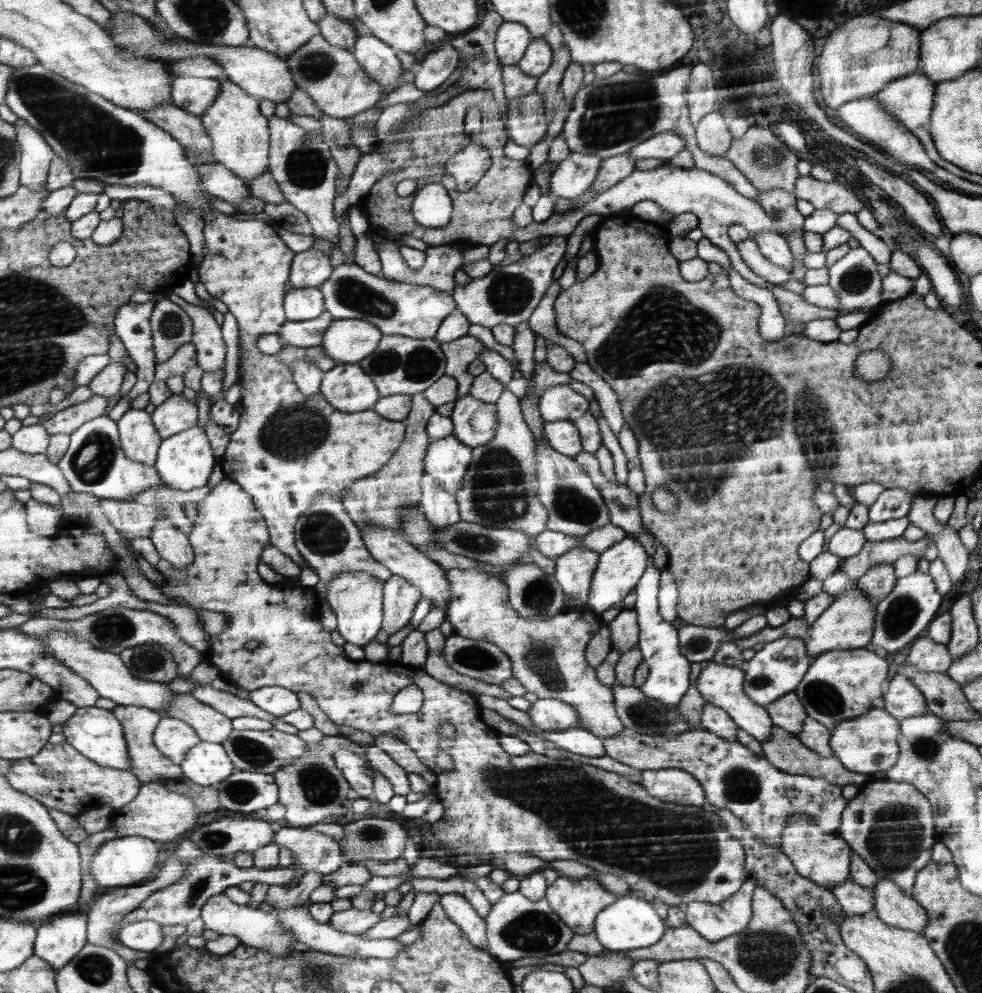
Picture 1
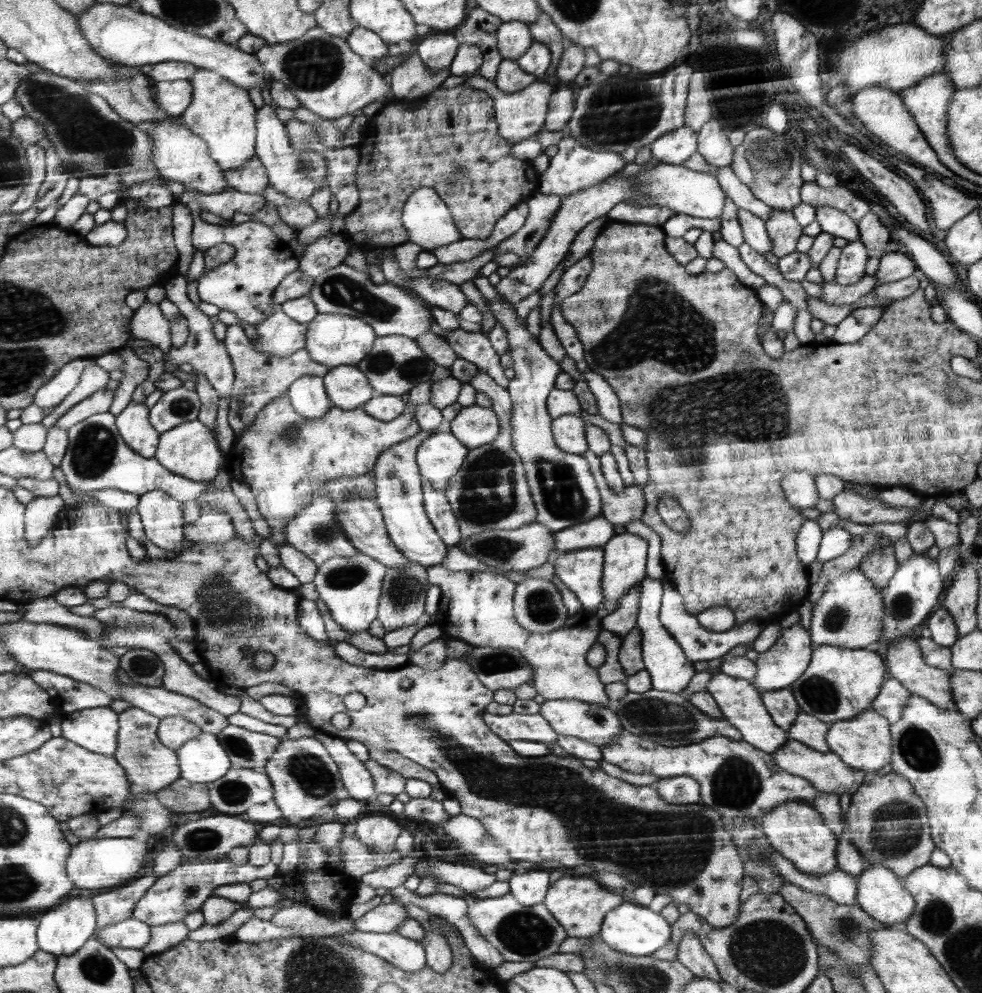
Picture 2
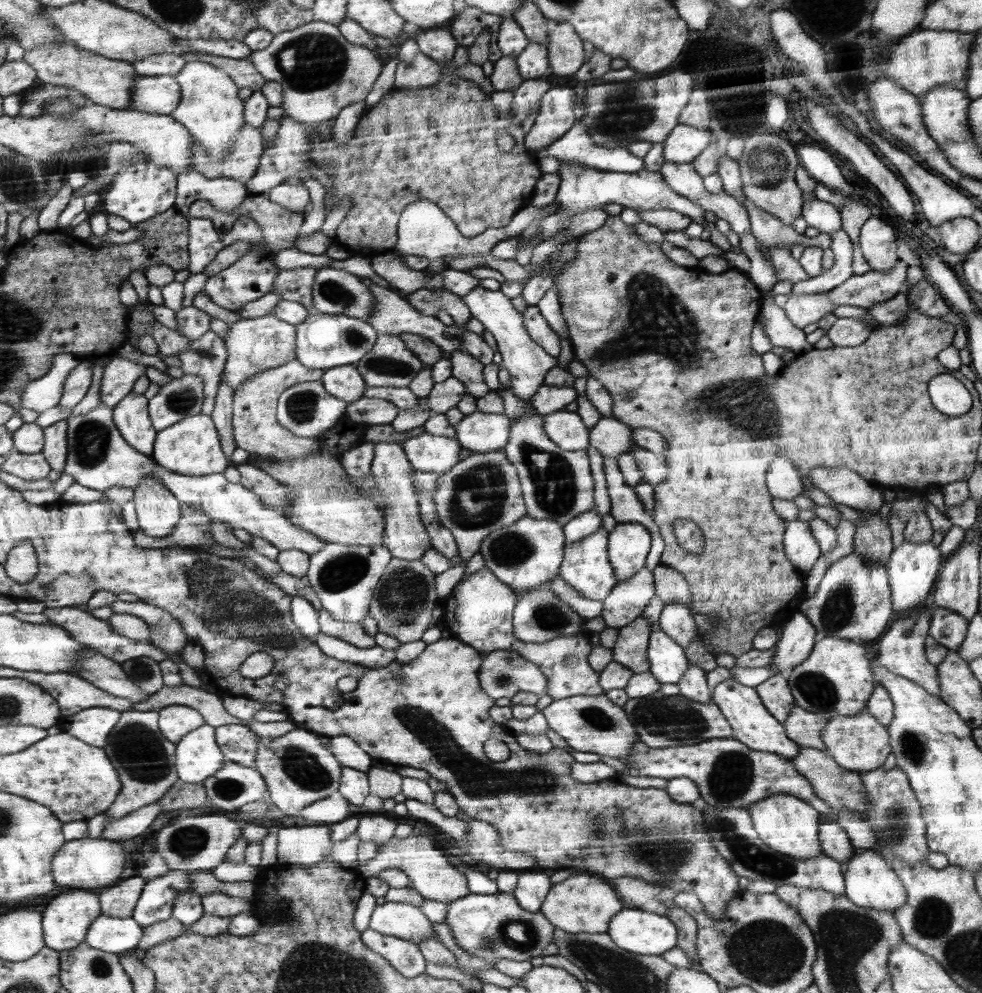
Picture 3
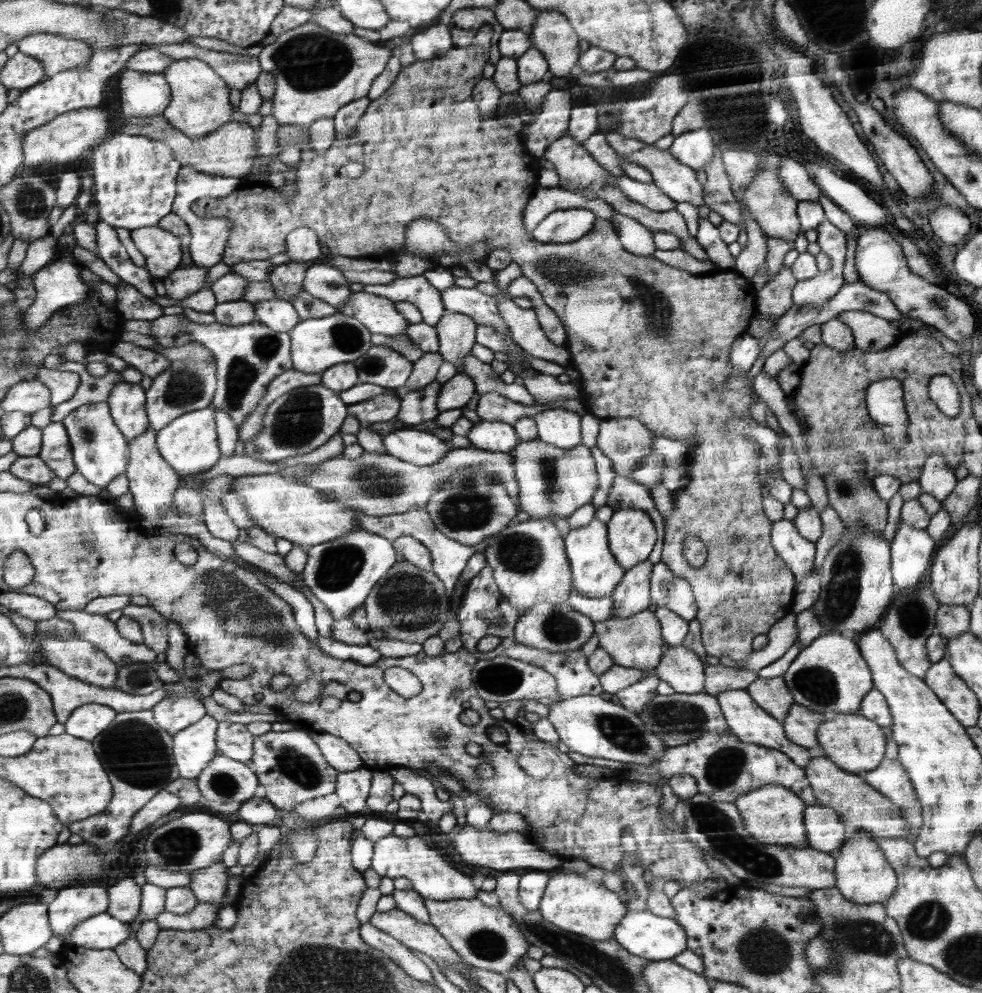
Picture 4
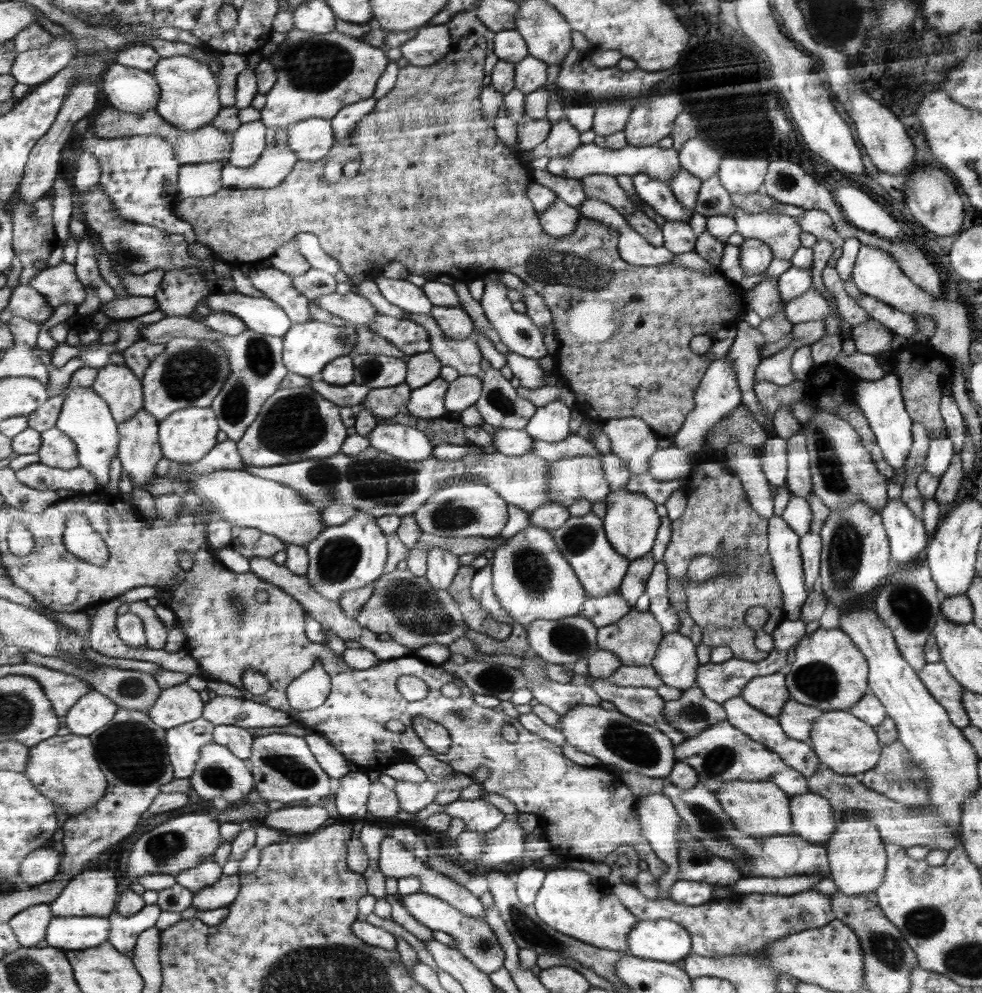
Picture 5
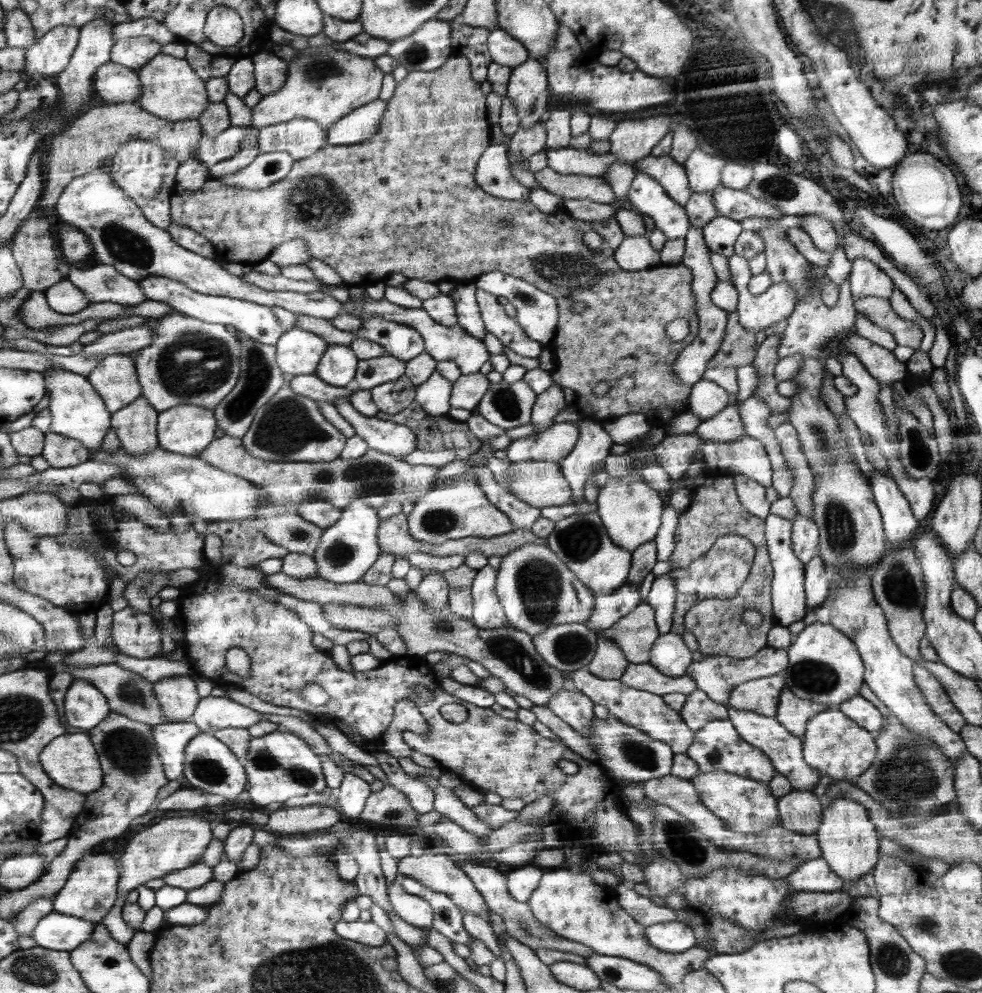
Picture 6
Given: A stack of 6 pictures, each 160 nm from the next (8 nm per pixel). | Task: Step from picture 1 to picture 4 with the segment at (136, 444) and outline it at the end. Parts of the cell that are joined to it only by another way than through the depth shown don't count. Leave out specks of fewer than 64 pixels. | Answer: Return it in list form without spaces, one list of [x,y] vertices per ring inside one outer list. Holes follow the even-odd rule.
[[[122,378],[114,385],[109,400],[114,422],[129,440],[142,436],[151,426],[147,401],[146,391],[137,383],[129,383]]]

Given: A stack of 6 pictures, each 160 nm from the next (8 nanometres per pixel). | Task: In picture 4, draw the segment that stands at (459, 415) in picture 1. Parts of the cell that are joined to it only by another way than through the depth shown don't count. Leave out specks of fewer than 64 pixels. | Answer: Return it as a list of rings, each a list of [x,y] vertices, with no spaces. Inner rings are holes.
[[[490,420],[474,423],[466,437],[476,448],[503,453],[510,453],[520,441],[516,427],[510,423]]]

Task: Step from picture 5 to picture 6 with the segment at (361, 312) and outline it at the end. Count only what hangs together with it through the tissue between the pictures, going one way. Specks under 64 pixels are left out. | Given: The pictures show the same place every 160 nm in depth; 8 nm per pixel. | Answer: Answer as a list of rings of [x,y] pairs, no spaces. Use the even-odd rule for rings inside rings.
[[[104,169],[75,178],[66,187],[58,201],[55,218],[59,222],[71,223],[90,235],[96,246],[98,262],[114,265],[120,274],[132,280],[160,275],[183,282],[192,290],[202,294],[246,299],[272,308],[281,306],[295,315],[306,314],[329,320],[338,316],[342,308],[342,302],[336,300],[330,292],[323,293],[318,290],[299,293],[266,290],[246,282],[243,277],[234,275],[230,267],[227,267],[219,258],[203,257],[182,248],[174,242],[170,233],[161,227],[154,226],[145,218],[141,207],[114,182],[113,174]]]

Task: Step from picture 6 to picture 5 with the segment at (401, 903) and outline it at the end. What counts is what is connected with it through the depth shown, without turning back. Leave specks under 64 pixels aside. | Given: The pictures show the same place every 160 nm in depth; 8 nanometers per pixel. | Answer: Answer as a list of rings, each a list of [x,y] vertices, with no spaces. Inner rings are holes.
[[[418,891],[411,895],[401,896],[403,907],[420,924],[434,930],[442,930],[456,940],[456,949],[458,949],[474,966],[477,966],[482,972],[490,974],[504,964],[504,951],[494,934],[494,931],[488,926],[484,918],[474,918],[473,915],[465,914],[451,903],[446,902],[431,894]]]

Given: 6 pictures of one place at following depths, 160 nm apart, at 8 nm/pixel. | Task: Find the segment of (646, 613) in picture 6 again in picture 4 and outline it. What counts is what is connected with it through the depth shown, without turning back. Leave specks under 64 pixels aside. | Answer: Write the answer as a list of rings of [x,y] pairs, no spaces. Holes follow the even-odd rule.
[[[648,609],[637,612],[629,618],[612,618],[596,624],[598,647],[609,651],[616,664],[640,670],[654,670],[662,661],[665,644],[661,636],[661,628],[656,616]]]

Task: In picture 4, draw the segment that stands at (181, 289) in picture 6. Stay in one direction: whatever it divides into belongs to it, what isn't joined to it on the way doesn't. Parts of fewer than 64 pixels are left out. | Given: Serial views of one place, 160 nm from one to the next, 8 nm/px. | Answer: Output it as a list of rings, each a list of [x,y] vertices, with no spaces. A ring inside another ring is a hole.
[[[278,298],[257,302],[255,320],[276,332],[285,333],[289,333],[301,321],[291,302]]]

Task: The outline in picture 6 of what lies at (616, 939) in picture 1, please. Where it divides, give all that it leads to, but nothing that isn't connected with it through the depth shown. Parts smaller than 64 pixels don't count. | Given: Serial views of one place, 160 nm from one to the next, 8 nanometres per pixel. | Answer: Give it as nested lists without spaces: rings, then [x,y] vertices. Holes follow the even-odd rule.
[[[668,921],[648,927],[649,941],[660,950],[669,953],[684,953],[697,945],[693,927],[682,921]]]

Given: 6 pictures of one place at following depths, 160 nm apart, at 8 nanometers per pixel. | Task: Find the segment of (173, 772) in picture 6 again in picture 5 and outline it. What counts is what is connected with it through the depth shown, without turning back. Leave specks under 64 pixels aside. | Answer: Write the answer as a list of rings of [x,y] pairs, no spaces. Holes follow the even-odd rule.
[[[200,717],[166,730],[168,753],[176,780],[190,778],[195,772],[202,748],[213,742],[214,728],[213,722]]]

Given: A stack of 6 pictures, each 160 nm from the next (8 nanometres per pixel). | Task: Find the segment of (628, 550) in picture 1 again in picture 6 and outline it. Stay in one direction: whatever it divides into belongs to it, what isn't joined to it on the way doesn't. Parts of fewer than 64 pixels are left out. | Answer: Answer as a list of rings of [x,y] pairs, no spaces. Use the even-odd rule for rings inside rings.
[[[632,474],[611,477],[608,484],[599,490],[596,512],[601,515],[601,521],[614,543],[632,553],[645,542],[653,540],[660,528],[660,514],[664,506],[658,493],[657,490],[650,488],[646,481]]]

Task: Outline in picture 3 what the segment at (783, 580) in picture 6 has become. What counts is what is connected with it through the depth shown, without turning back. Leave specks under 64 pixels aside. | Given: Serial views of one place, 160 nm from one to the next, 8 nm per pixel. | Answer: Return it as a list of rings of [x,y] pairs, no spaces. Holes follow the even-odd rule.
[[[798,519],[787,521],[781,541],[788,561],[804,573],[810,573],[821,556],[821,550],[810,532],[808,521]]]

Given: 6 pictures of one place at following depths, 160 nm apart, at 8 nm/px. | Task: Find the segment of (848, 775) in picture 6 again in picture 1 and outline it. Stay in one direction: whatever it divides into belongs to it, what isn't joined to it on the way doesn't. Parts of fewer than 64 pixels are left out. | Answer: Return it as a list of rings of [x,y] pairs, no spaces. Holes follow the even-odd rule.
[[[874,708],[870,710],[863,717],[856,717],[849,721],[841,722],[832,731],[832,738],[830,745],[833,747],[833,756],[840,759],[840,762],[852,772],[857,773],[869,773],[880,772],[882,770],[892,769],[897,764],[900,758],[900,742],[898,742],[901,736],[900,719],[894,718],[884,708]]]

